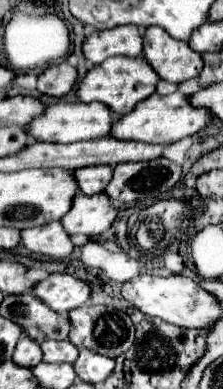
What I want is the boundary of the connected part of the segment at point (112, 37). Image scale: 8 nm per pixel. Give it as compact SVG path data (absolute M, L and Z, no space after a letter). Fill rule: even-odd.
M115 26L111 30L99 30L85 38L83 54L91 64L101 64L111 56L139 56L141 54L141 34L137 26Z

